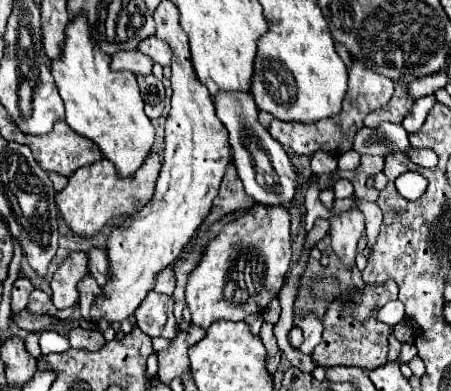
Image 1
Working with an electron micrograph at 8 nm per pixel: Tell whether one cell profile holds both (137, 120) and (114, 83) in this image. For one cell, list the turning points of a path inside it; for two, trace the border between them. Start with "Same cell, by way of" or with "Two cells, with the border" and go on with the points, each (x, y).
Same cell, by way of (126, 102)

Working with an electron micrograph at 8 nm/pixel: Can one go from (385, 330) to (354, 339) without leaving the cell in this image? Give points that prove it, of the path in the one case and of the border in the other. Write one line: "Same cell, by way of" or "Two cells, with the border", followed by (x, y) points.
Same cell, by way of (356, 335)

